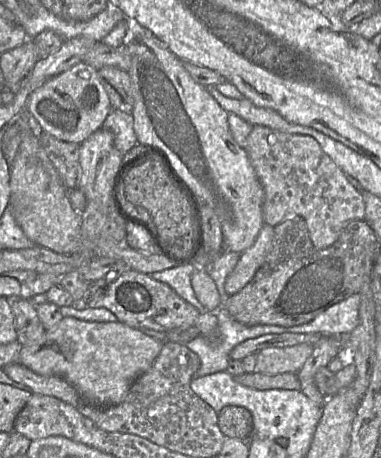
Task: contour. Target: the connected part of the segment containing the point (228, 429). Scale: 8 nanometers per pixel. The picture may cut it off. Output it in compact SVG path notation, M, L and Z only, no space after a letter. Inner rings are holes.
M225 406L218 412L218 424L226 438L244 442L251 440L254 420L249 410L240 406Z

